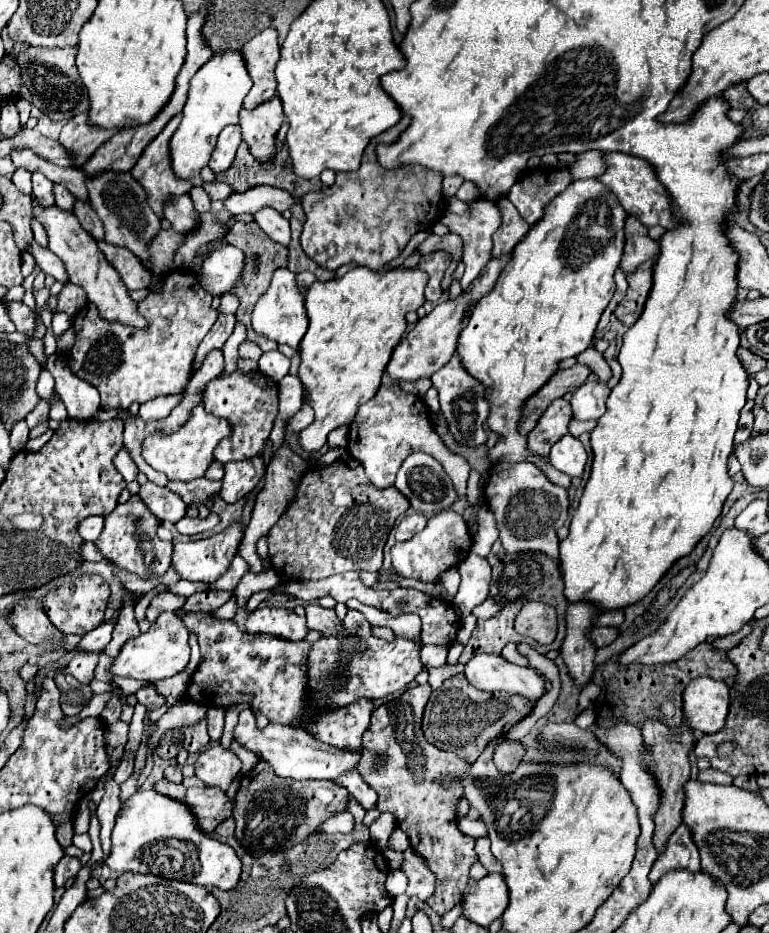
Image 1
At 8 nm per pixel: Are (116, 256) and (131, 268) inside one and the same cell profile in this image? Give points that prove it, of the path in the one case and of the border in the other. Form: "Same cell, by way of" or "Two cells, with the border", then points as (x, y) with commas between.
Same cell, by way of (125, 260)

